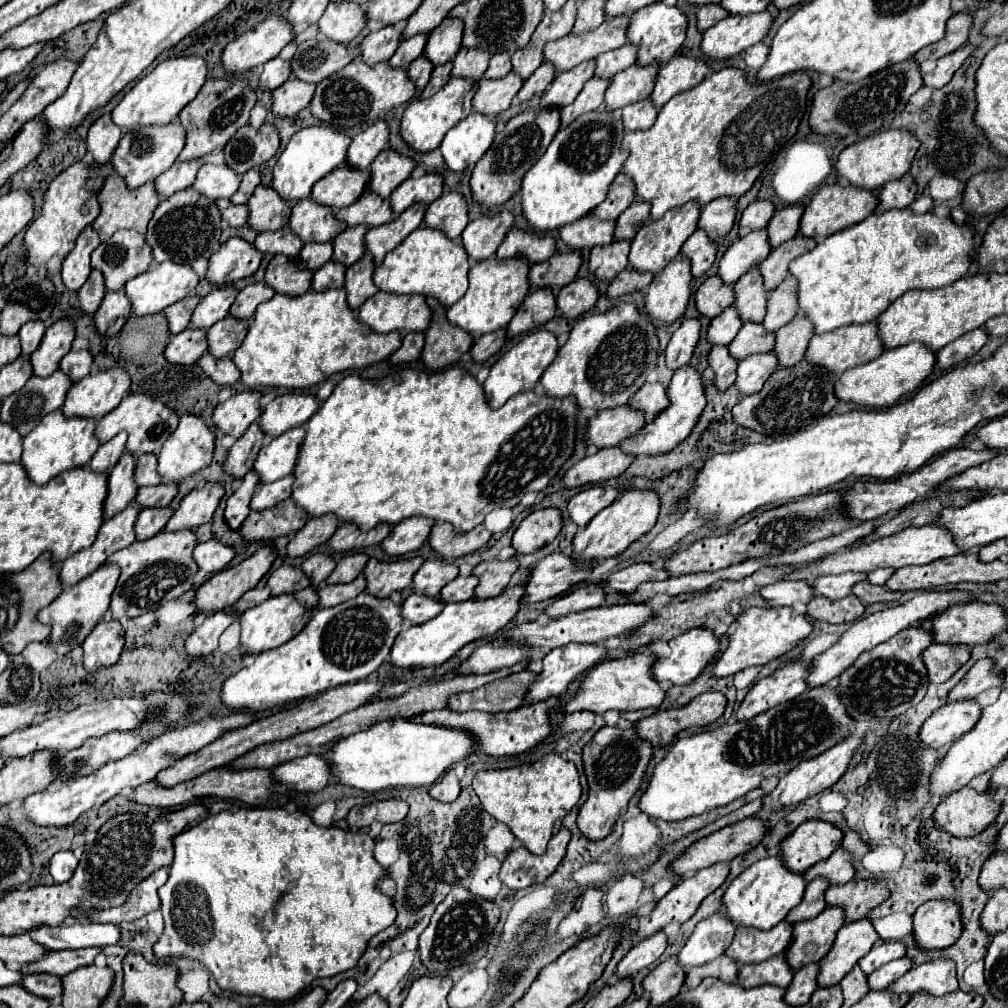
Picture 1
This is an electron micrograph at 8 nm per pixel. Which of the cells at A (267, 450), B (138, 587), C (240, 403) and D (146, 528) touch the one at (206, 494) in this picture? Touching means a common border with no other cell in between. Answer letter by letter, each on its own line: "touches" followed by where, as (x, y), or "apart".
A: apart
B: touches (179, 529)
C: apart
D: touches (168, 521)

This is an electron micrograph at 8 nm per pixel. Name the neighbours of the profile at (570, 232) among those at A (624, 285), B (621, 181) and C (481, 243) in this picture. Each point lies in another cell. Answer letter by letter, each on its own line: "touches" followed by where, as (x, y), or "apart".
A: apart
B: touches (601, 218)
C: apart

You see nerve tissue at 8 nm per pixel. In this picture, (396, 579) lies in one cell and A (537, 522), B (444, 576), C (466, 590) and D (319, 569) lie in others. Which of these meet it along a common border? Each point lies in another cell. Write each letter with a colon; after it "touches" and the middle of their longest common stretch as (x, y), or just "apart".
A: apart
B: touches (415, 572)
C: apart
D: apart

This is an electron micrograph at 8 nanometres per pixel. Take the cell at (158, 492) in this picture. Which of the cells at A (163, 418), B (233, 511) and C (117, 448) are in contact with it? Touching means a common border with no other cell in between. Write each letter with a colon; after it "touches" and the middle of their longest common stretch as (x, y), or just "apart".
A: apart
B: apart
C: apart

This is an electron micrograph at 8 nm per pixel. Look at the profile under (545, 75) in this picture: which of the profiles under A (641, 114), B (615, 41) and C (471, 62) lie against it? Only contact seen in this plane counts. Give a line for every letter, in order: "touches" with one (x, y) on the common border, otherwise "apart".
A: apart
B: touches (552, 64)
C: apart

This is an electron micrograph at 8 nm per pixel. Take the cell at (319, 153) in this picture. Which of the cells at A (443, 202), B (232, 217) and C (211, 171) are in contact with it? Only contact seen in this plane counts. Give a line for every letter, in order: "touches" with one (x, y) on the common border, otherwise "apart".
A: apart
B: apart
C: apart

